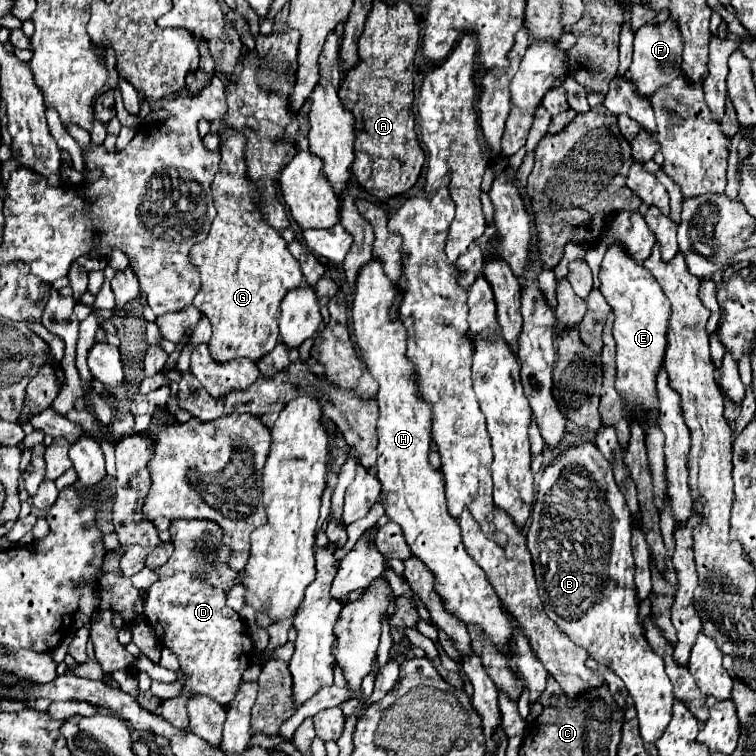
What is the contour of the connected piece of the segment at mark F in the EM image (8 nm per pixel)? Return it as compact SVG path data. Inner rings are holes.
M667 20L665 24L645 24L637 30L635 34L635 46L633 46L633 62L627 70L629 82L633 82L635 90L643 98L651 98L661 86L667 86L677 74L681 74L681 50L683 50L683 40L681 32L677 28L677 22Z

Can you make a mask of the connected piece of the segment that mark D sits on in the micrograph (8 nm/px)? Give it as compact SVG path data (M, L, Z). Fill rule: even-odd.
M177 520L177 522L171 522L169 532L171 532L171 544L173 544L175 552L163 566L157 568L159 582L155 582L149 590L149 594L145 596L145 620L153 628L157 640L163 646L171 648L179 658L181 672L183 672L183 676L187 676L181 694L185 694L185 696L207 694L217 704L225 706L235 698L237 688L241 684L241 676L251 666L253 654L255 654L255 648L253 648L253 642L251 642L245 622L237 616L235 610L227 608L227 604L225 604L225 596L235 586L239 574L233 572L227 564L231 558L231 550L225 548L225 544L221 544L223 532L215 522Z

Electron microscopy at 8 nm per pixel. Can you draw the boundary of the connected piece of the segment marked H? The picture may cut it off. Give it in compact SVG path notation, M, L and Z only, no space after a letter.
M371 260L361 268L355 282L351 320L355 344L361 352L361 358L379 384L375 394L379 406L379 502L383 504L387 518L401 526L405 542L409 544L413 556L419 558L433 574L433 588L439 594L445 610L463 624L477 624L481 632L489 636L489 640L495 644L497 652L501 652L503 656L511 656L511 622L507 620L495 590L487 582L485 572L465 552L459 524L449 516L445 506L443 476L429 464L431 408L417 396L417 386L413 382L413 366L405 356L407 330L399 318L389 318L389 308L397 296L401 298L401 290L395 288L393 282L383 274L383 266L379 260Z

